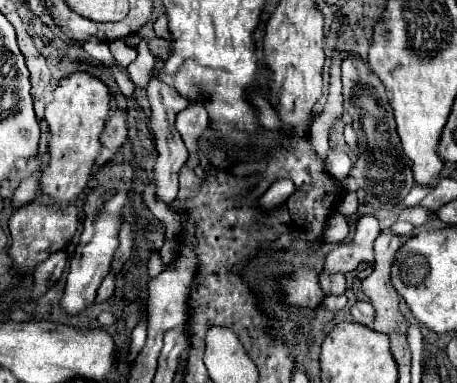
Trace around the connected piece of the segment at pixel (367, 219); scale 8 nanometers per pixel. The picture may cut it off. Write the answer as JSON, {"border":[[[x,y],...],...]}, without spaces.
{"border":[[[365,215],[359,219],[357,229],[347,243],[335,245],[325,257],[325,271],[339,273],[339,271],[353,271],[359,263],[373,265],[375,237],[379,235],[379,223],[373,215]]]}

